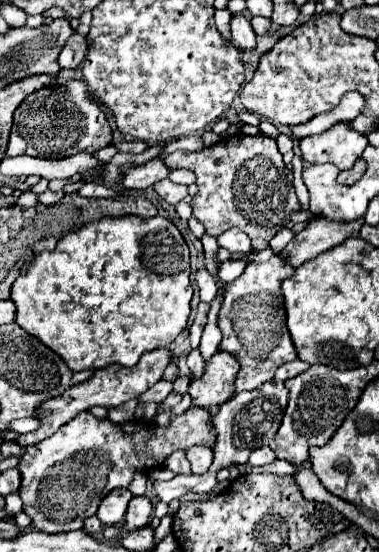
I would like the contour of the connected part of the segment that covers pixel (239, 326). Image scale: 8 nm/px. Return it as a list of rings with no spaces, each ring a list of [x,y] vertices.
[[[278,257],[266,263],[248,261],[244,273],[224,285],[226,291],[218,313],[218,327],[222,331],[220,349],[232,353],[240,363],[240,371],[236,377],[236,393],[258,389],[266,381],[274,379],[276,369],[282,363],[296,359],[296,347],[292,345],[286,327],[284,299],[280,293],[280,283],[292,273],[294,269],[288,263],[282,263]]]

